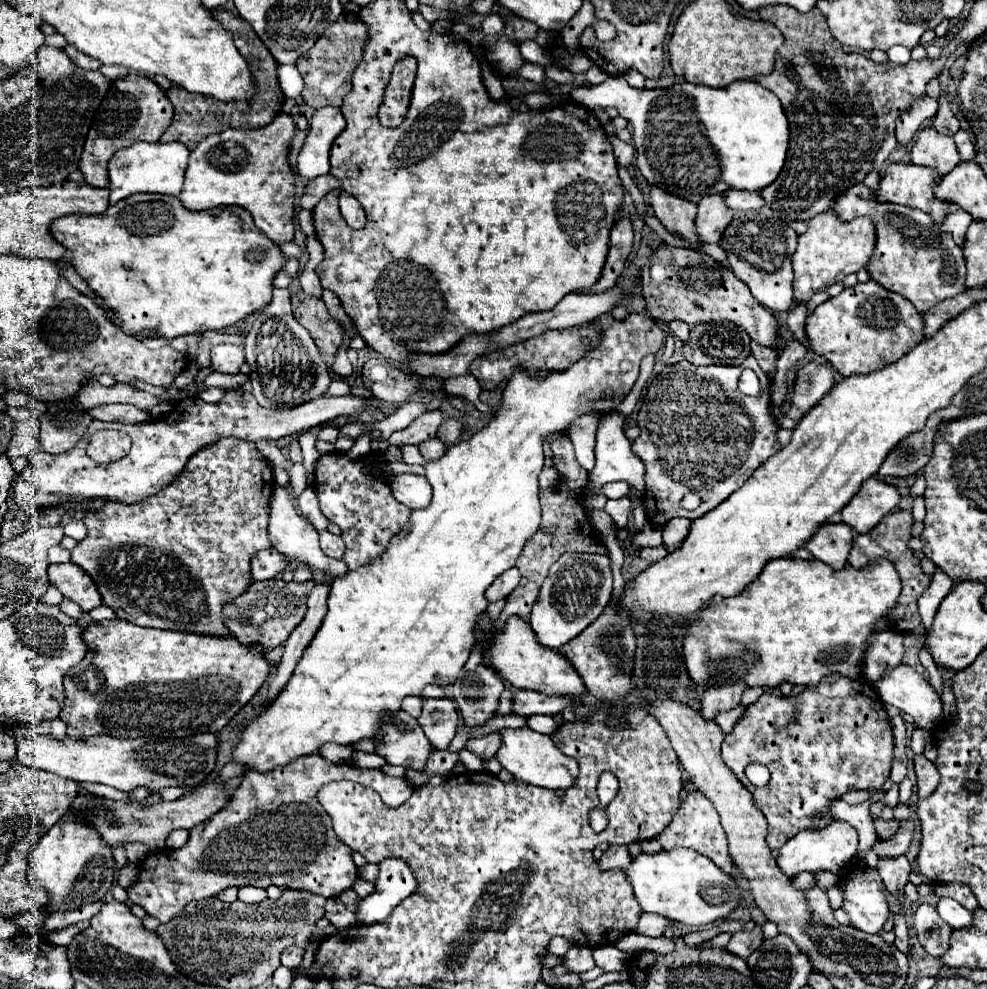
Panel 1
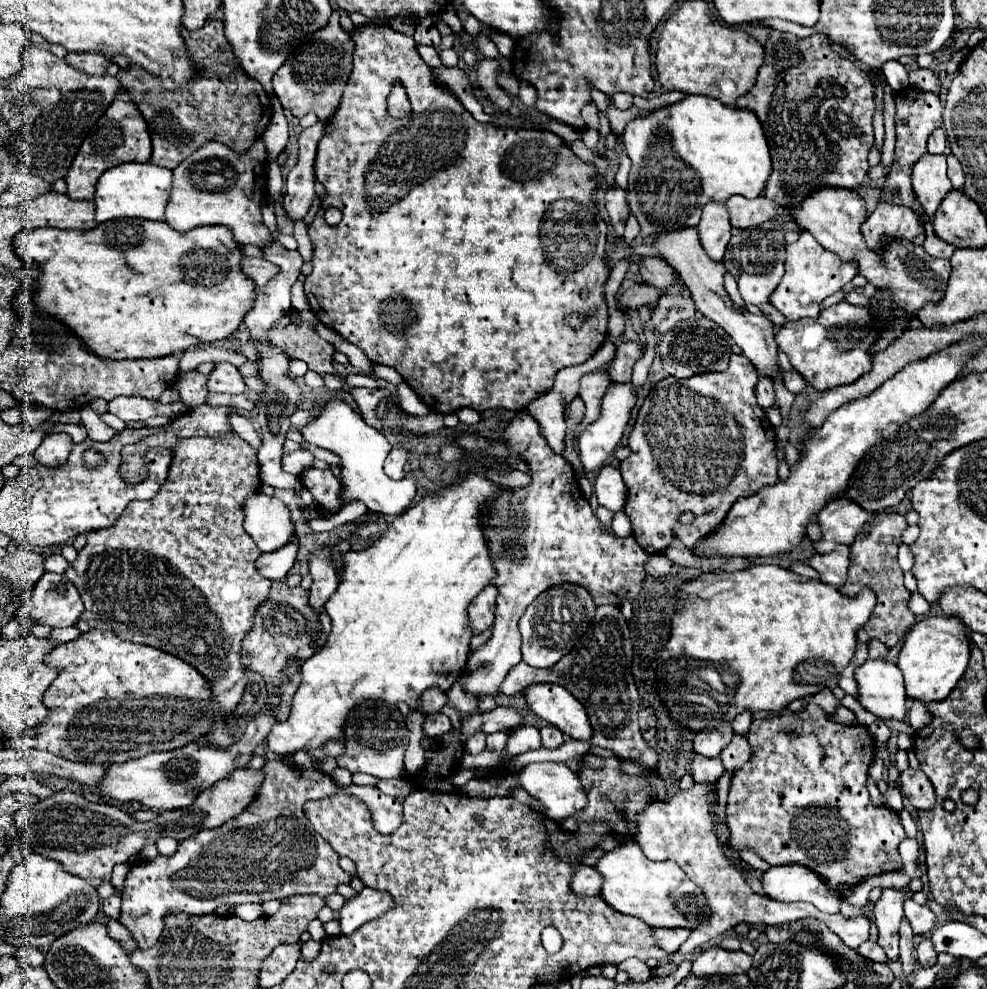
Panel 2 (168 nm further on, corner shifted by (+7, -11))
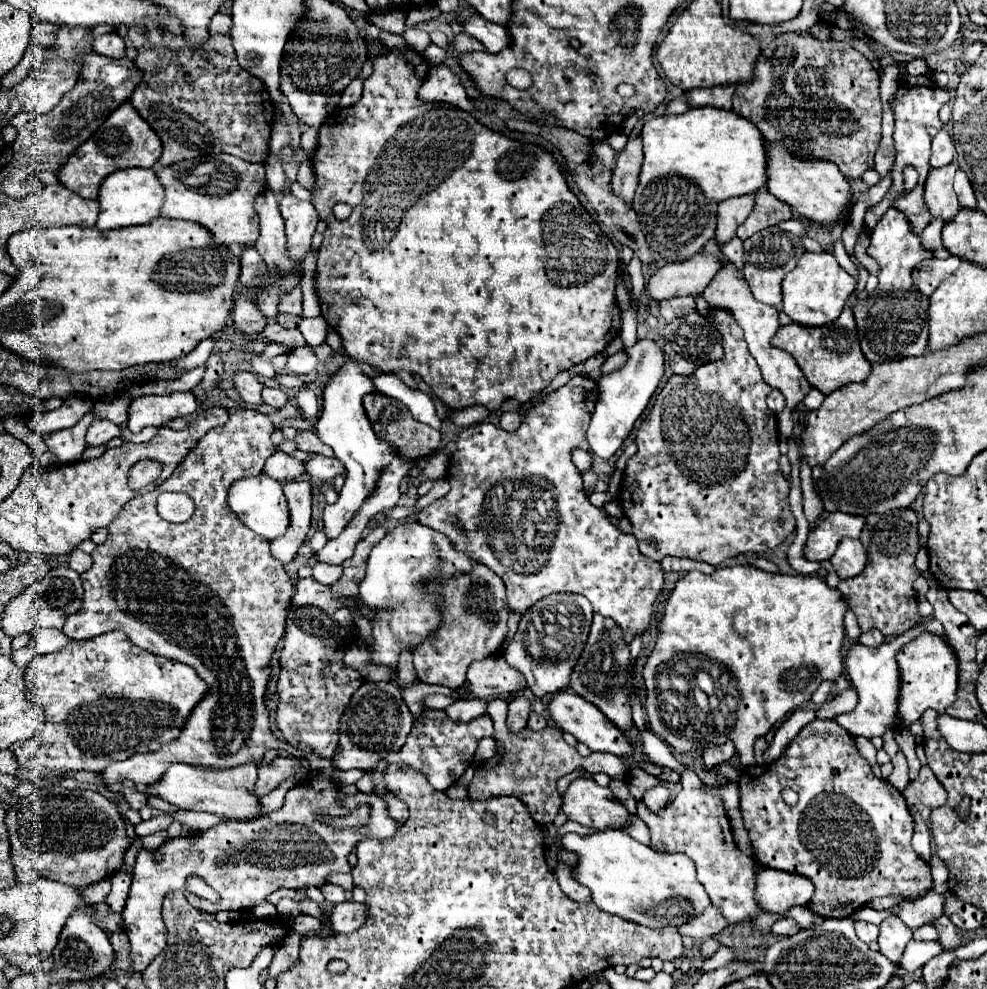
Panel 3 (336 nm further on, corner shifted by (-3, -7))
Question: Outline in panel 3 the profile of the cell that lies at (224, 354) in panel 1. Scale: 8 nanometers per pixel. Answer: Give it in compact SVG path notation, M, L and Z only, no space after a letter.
M236 372L234 374L234 386L240 394L240 398L250 404L250 406L262 406L262 388L264 384L258 380L256 374L252 372Z

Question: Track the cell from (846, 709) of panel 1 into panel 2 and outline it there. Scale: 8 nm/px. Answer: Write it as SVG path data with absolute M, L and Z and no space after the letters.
M822 690L822 692L814 694L808 700L806 708L800 710L798 714L782 712L782 714L772 714L772 716L766 716L766 718L752 720L752 726L750 726L750 732L748 732L748 742L752 746L754 756L740 770L736 770L734 776L732 776L732 786L730 786L730 794L728 794L728 826L730 826L730 832L732 832L730 842L736 850L754 850L770 866L778 866L778 864L786 864L786 862L796 862L796 864L808 866L810 870L818 872L830 884L830 888L842 892L844 886L852 886L852 884L856 884L856 882L860 882L860 880L864 880L872 874L884 874L884 872L898 870L900 868L898 844L906 838L906 832L904 832L896 812L890 812L884 806L876 808L870 802L866 780L868 780L870 764L874 762L874 756L876 756L876 740L868 732L868 728L862 726L862 724L852 724L852 726L838 724L834 720L834 712L836 712L838 704L840 704L840 700L832 694L832 690Z

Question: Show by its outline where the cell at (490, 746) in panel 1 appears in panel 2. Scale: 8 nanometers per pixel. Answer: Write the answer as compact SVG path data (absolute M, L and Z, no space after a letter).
M496 732L496 734L488 734L488 736L486 736L486 748L488 748L488 750L504 750L508 736L510 736L508 732Z

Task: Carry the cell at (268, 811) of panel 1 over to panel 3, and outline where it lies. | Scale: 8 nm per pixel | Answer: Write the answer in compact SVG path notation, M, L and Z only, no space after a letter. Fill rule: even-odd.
M312 784L296 786L286 792L284 806L276 812L264 814L250 822L220 822L206 832L188 838L166 840L158 850L138 850L132 872L132 886L122 910L124 932L130 940L132 970L142 972L167 944L167 928L162 920L162 900L172 890L184 890L188 876L198 874L220 896L216 904L186 892L188 902L196 910L216 914L220 910L250 910L278 888L322 886L326 876L334 872L350 872L348 854L362 838L390 838L400 824L388 816L386 804L376 794L356 792L354 796L340 796L336 786L314 790ZM356 806L370 806L370 818L360 828L338 830L324 824L320 816L348 816Z

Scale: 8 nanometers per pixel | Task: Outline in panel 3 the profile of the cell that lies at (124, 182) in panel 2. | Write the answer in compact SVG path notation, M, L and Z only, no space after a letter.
M126 168L126 170L116 170L108 178L104 178L104 182L100 184L98 202L100 202L100 214L98 214L96 228L112 230L112 228L136 226L136 224L146 224L160 216L160 206L164 202L164 190L154 170Z

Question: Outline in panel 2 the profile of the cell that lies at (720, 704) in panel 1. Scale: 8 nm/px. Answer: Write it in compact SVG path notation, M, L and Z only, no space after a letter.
M720 722L716 728L704 728L694 736L694 752L714 758L724 746L730 744L732 736L732 722Z

